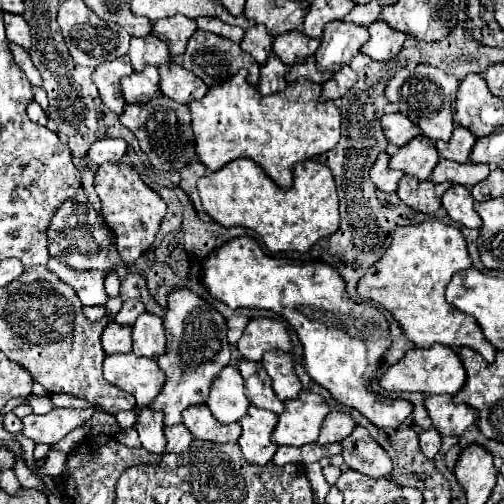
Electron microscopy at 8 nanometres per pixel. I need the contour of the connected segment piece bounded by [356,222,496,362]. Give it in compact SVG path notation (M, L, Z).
M424 222L416 226L400 226L392 234L392 242L386 254L372 264L356 286L356 294L364 300L376 302L392 314L400 324L404 336L416 348L428 348L442 344L448 348L468 346L492 362L496 348L484 340L476 320L464 316L452 304L444 302L444 288L450 282L452 274L458 270L470 268L470 258L462 232L456 226L442 222Z

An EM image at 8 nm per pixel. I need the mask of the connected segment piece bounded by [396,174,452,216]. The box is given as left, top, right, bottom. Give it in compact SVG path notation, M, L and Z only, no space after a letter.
M406 174L400 180L396 194L400 196L400 200L404 204L414 208L416 212L424 212L424 214L434 216L436 210L442 206L442 194L450 186L452 186L450 182L444 182L444 184L434 184L430 180L422 182L422 180L416 180L416 178Z

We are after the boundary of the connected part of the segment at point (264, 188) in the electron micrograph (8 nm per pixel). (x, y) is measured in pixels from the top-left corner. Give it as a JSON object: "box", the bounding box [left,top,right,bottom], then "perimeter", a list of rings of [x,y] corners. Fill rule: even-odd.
{"box":[198,158,338,252],"perimeter":[[[238,158],[224,168],[198,180],[198,192],[204,210],[222,226],[246,226],[264,238],[272,252],[296,250],[308,252],[320,238],[338,230],[338,196],[332,172],[320,162],[296,164],[294,184],[284,190],[276,186],[254,160]]]}

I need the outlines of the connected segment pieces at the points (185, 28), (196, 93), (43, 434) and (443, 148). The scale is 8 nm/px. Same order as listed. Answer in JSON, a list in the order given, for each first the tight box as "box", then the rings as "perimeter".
[{"box":[150,16,196,58],"perimeter":[[[174,16],[174,18],[164,18],[164,20],[152,20],[150,22],[152,34],[164,40],[170,48],[170,56],[178,58],[186,50],[186,42],[196,30],[196,22],[186,18],[186,16]]]},{"box":[158,62,208,104],"perimeter":[[[178,62],[162,64],[158,66],[158,72],[160,72],[160,84],[158,84],[160,92],[176,102],[188,104],[190,100],[202,98],[208,92],[208,86],[204,84],[204,80],[188,72]]]},{"box":[22,408,94,446],"perimeter":[[[56,408],[42,416],[28,414],[22,418],[24,424],[22,434],[34,440],[36,444],[52,446],[62,438],[66,438],[66,434],[70,434],[72,430],[82,428],[92,414],[94,410],[74,410],[74,408]]]},{"box":[436,126,476,164],"perimeter":[[[456,126],[452,132],[452,138],[448,142],[442,142],[442,140],[436,142],[436,148],[442,158],[464,164],[470,160],[470,152],[474,144],[476,144],[476,136],[472,136],[472,132],[468,132],[466,128]]]}]

